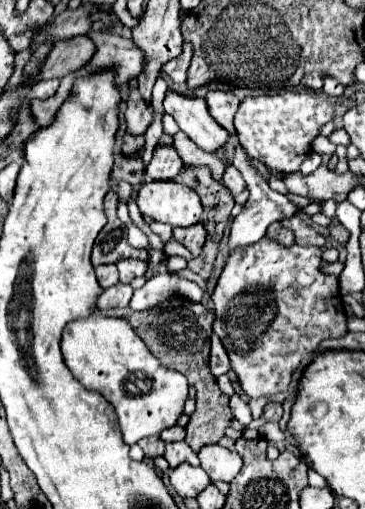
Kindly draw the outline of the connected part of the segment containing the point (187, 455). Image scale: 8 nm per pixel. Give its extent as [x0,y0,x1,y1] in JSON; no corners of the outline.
[164,441,200,469]

